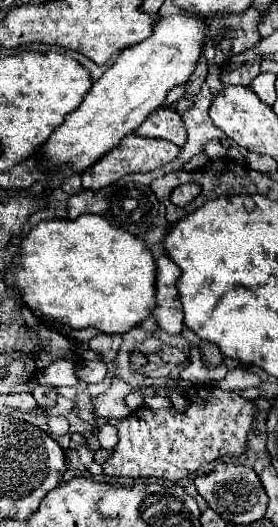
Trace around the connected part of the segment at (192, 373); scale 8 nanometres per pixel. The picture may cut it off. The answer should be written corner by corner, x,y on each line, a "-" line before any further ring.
193,344
190,345
190,357
189,365
180,375
181,379
192,381
194,384
200,384
210,380
218,381
223,379
228,372
225,364
221,364
216,369
204,367
199,348

